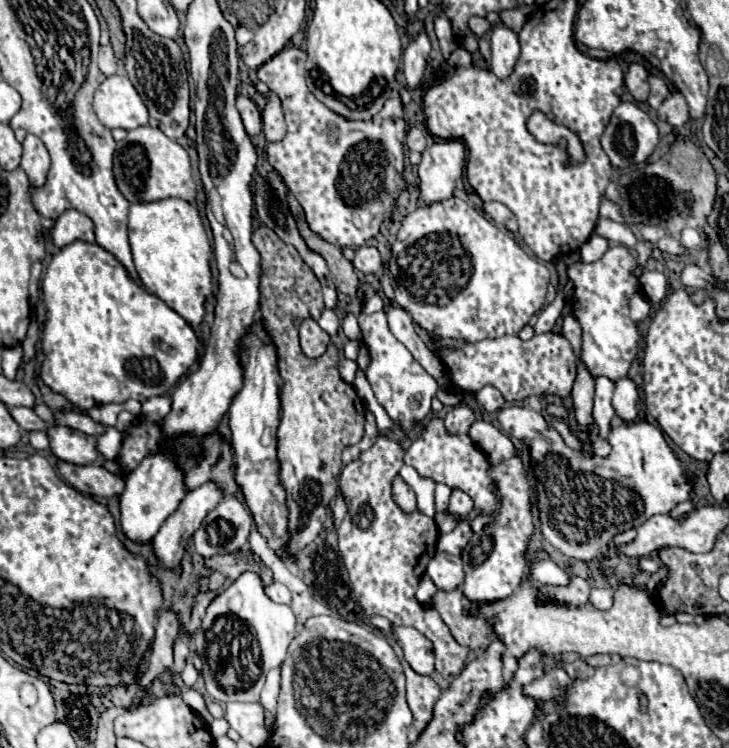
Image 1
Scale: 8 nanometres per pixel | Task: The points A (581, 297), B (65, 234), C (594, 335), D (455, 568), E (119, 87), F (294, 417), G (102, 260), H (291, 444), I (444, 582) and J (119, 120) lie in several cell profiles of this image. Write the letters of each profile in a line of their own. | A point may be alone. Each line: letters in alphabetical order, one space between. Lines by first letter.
A C
B
D I
E J
F H
G

